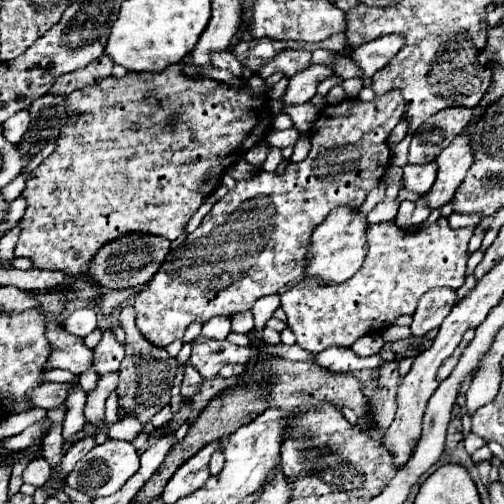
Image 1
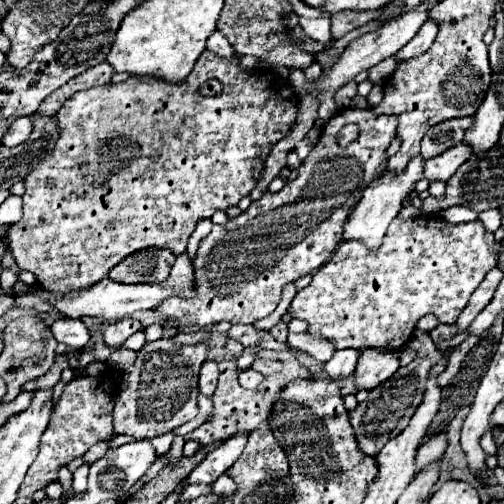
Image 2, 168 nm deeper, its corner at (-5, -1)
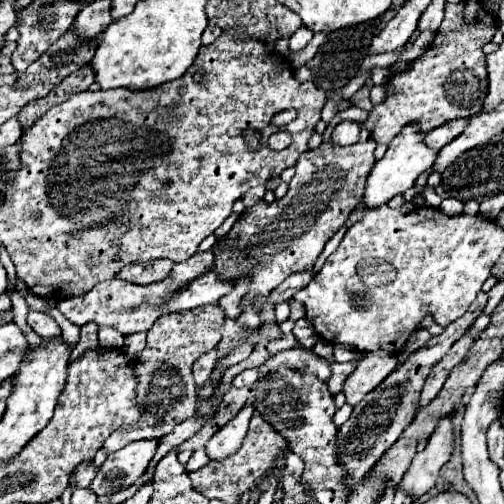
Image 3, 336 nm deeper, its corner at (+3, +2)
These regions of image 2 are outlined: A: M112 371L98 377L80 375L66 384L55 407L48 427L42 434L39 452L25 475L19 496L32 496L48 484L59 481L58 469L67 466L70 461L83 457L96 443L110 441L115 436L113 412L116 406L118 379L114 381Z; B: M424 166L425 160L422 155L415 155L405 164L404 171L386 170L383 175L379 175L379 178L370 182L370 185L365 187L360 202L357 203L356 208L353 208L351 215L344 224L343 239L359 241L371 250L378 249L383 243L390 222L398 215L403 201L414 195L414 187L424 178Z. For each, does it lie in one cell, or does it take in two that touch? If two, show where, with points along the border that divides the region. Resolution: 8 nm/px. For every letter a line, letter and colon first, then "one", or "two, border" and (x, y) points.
A: one
B: one

